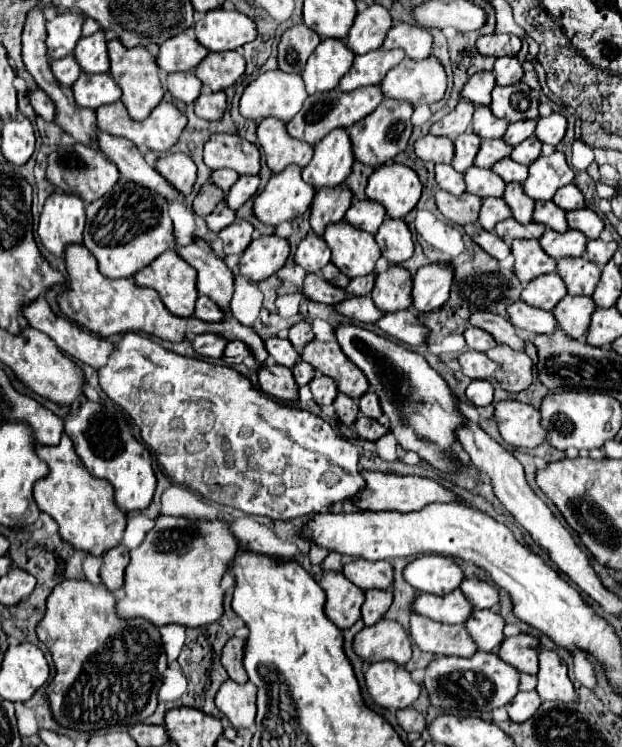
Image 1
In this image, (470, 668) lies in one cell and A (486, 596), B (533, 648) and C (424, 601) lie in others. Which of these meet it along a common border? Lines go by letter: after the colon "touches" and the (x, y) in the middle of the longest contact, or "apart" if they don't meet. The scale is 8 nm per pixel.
A: apart
B: touches (508, 664)
C: apart

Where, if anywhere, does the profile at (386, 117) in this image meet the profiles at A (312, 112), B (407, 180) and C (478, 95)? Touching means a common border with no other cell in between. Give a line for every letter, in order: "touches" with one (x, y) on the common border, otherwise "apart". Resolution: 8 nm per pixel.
A: touches (367, 114)
B: touches (384, 165)
C: apart

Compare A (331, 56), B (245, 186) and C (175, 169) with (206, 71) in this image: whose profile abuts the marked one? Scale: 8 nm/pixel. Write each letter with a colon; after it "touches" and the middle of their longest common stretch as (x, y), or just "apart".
A: apart
B: apart
C: apart

